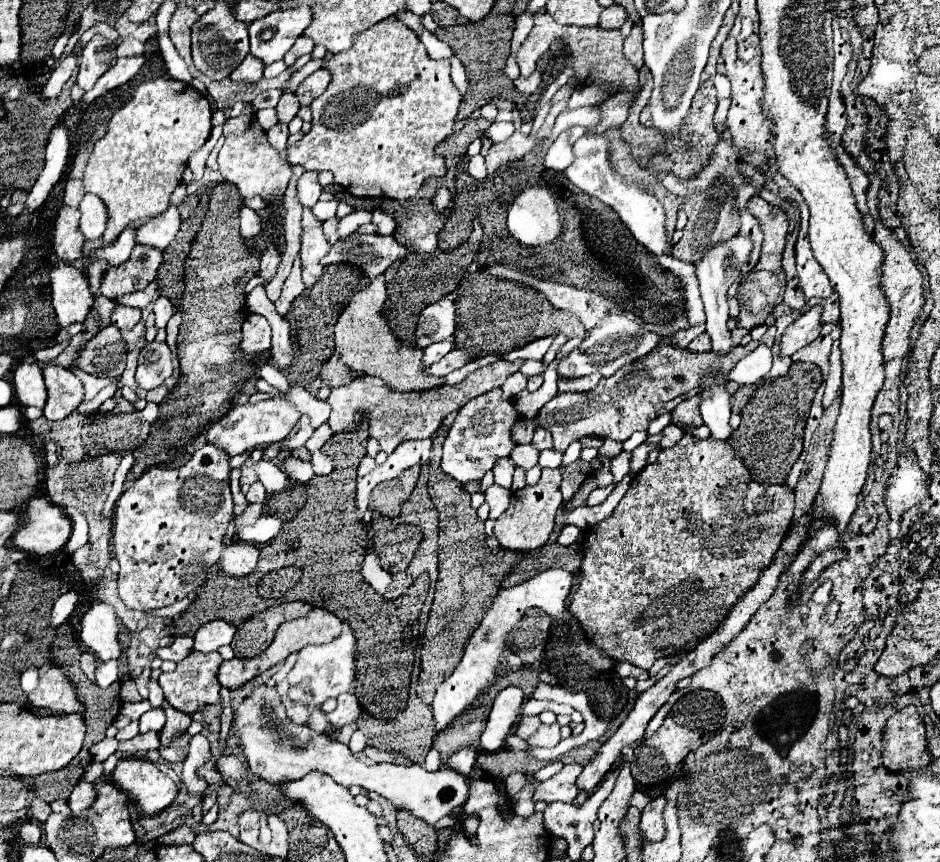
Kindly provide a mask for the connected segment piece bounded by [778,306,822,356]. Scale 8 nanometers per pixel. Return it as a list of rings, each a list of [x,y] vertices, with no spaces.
[[[814,306],[784,330],[784,334],[780,336],[782,340],[778,344],[780,356],[792,356],[796,350],[810,344],[820,334],[820,312],[822,308]]]

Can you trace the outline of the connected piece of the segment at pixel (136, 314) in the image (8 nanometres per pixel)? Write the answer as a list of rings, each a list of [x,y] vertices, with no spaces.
[[[116,306],[116,310],[112,312],[112,324],[118,330],[132,330],[138,322],[140,322],[142,314],[138,308],[128,308],[128,306]]]

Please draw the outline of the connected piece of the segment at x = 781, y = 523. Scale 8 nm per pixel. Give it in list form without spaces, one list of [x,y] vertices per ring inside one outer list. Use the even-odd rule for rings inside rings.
[[[684,434],[678,444],[674,444],[668,450],[662,450],[656,462],[648,464],[640,474],[634,476],[628,492],[624,494],[620,504],[614,508],[612,516],[608,516],[606,520],[602,520],[600,524],[592,526],[586,532],[584,558],[582,558],[582,566],[580,566],[580,582],[578,582],[578,590],[574,592],[568,610],[580,622],[588,640],[600,648],[602,656],[608,656],[616,662],[630,662],[642,670],[650,670],[650,666],[658,658],[668,658],[668,656],[674,656],[680,652],[694,650],[694,646],[698,646],[698,642],[706,640],[726,620],[730,608],[736,606],[738,596],[744,596],[758,582],[760,572],[764,572],[768,568],[770,560],[774,560],[774,554],[778,552],[786,532],[790,530],[792,512],[794,512],[792,488],[788,488],[786,484],[762,486],[762,484],[752,482],[750,474],[746,472],[746,466],[734,454],[734,448],[728,442],[714,440],[712,436],[700,440],[692,434]]]

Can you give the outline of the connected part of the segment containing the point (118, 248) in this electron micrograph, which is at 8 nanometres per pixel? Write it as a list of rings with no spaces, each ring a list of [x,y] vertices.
[[[134,226],[126,228],[112,244],[100,246],[96,250],[90,250],[82,258],[82,272],[88,272],[92,260],[106,260],[110,266],[118,266],[130,258],[130,252],[134,248]]]

